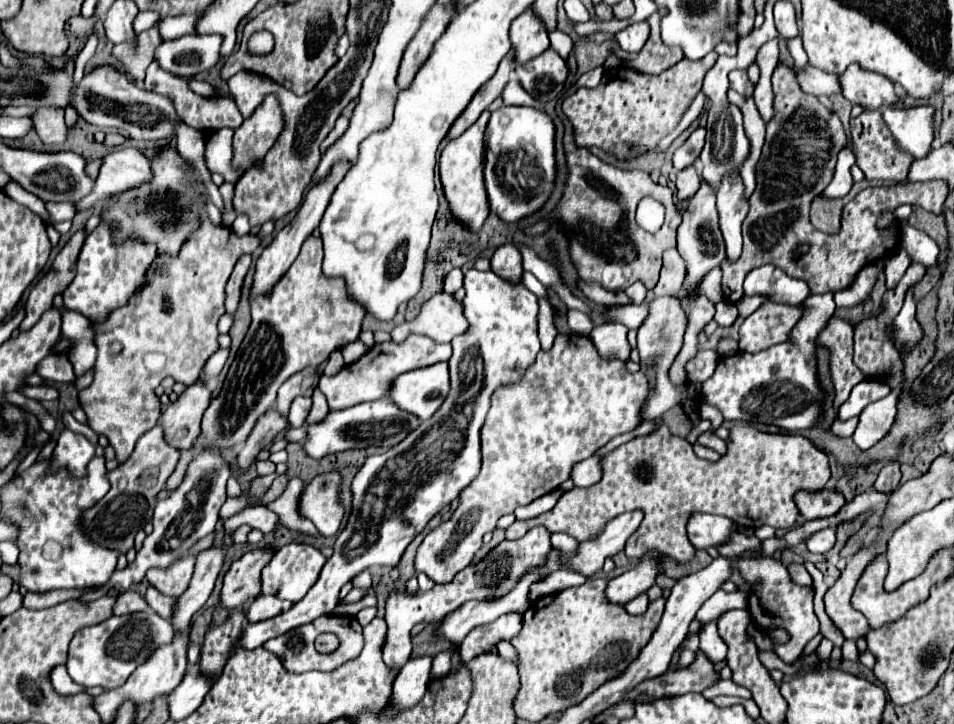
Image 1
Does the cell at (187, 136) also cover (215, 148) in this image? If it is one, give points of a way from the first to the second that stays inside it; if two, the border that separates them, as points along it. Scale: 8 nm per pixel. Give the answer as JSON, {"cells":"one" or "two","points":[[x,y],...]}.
{"cells":"two","points":[[207,132],[206,141],[204,141],[204,147],[206,147],[204,161],[206,161],[208,171],[213,174]]}

